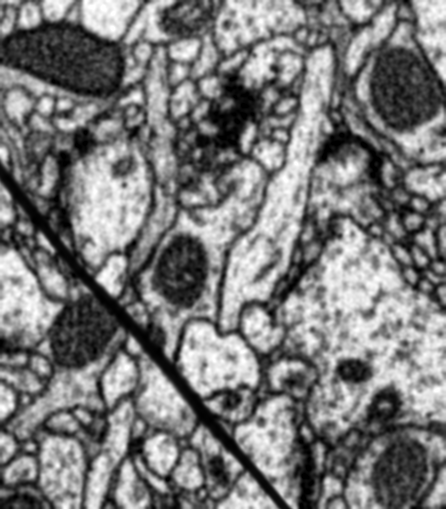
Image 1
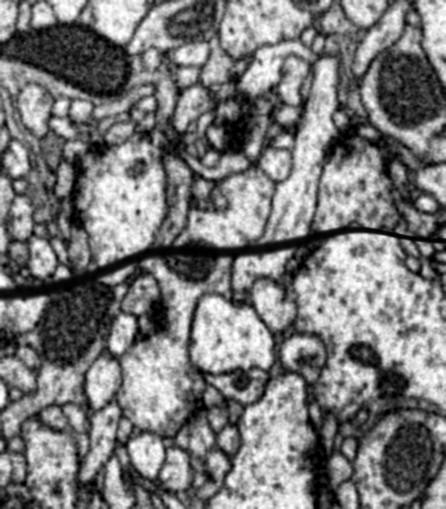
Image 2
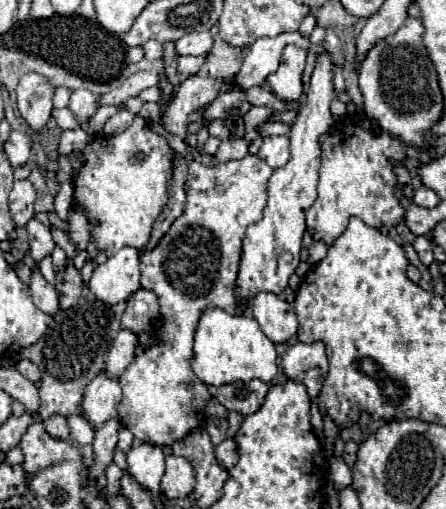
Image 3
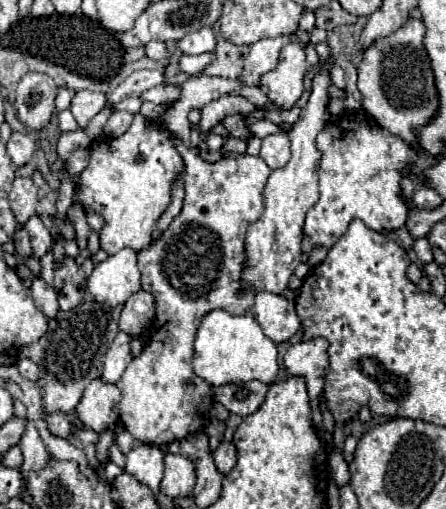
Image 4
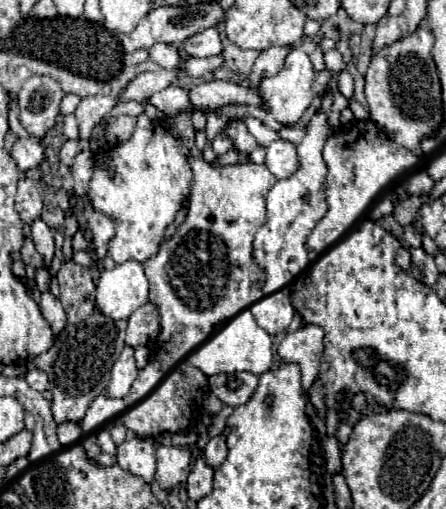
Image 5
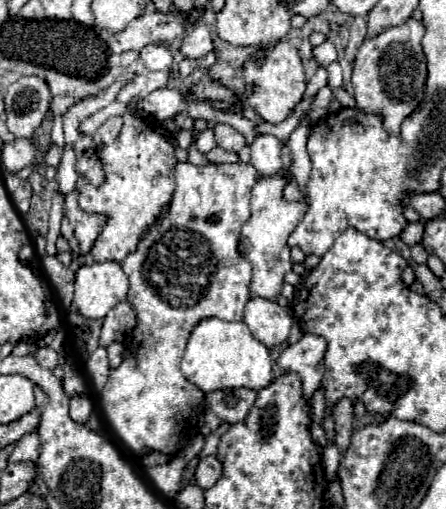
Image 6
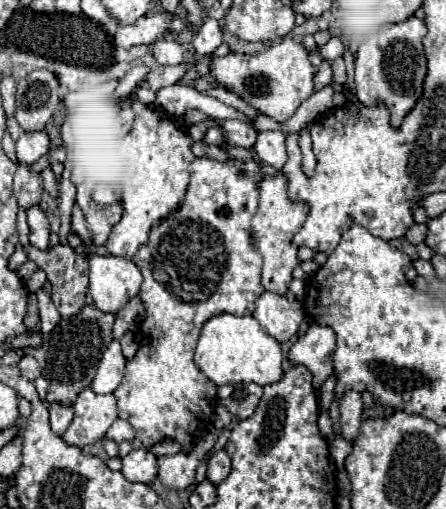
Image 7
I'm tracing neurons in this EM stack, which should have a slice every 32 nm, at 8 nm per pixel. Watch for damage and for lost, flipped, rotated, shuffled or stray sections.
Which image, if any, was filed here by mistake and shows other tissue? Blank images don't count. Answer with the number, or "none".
none

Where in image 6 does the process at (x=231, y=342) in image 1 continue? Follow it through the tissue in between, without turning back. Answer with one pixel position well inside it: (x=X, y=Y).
(x=221, y=356)

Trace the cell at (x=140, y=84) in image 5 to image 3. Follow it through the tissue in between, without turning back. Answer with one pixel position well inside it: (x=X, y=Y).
(x=139, y=81)

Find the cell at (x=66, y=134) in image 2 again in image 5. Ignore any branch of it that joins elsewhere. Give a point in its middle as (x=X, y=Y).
(x=71, y=134)

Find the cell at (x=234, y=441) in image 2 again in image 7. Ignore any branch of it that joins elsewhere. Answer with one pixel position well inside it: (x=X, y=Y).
(x=220, y=465)

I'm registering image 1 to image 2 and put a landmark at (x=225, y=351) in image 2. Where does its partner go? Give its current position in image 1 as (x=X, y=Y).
(x=211, y=374)

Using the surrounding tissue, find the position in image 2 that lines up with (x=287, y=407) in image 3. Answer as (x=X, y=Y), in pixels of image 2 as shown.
(x=286, y=397)

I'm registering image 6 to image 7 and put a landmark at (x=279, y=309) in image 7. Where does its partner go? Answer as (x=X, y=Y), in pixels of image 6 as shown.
(x=270, y=314)

